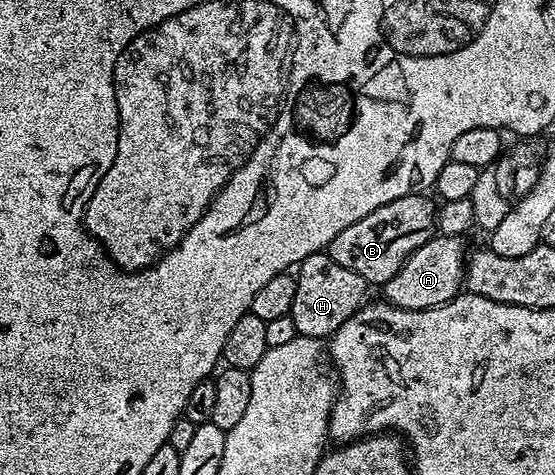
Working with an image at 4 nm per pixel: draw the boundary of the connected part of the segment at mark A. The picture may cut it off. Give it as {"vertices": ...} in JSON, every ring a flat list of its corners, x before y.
{"vertices":[[431,235,420,249,416,249,396,269,396,273,384,285,385,302,405,311,423,311,452,301,464,287,468,247,457,235]]}

